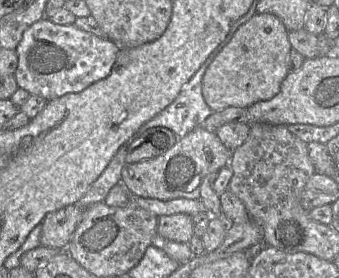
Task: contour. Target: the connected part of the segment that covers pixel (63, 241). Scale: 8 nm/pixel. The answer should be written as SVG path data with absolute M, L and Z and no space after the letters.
M77 202L58 211L48 213L41 223L40 246L66 250L82 219L84 210Z

